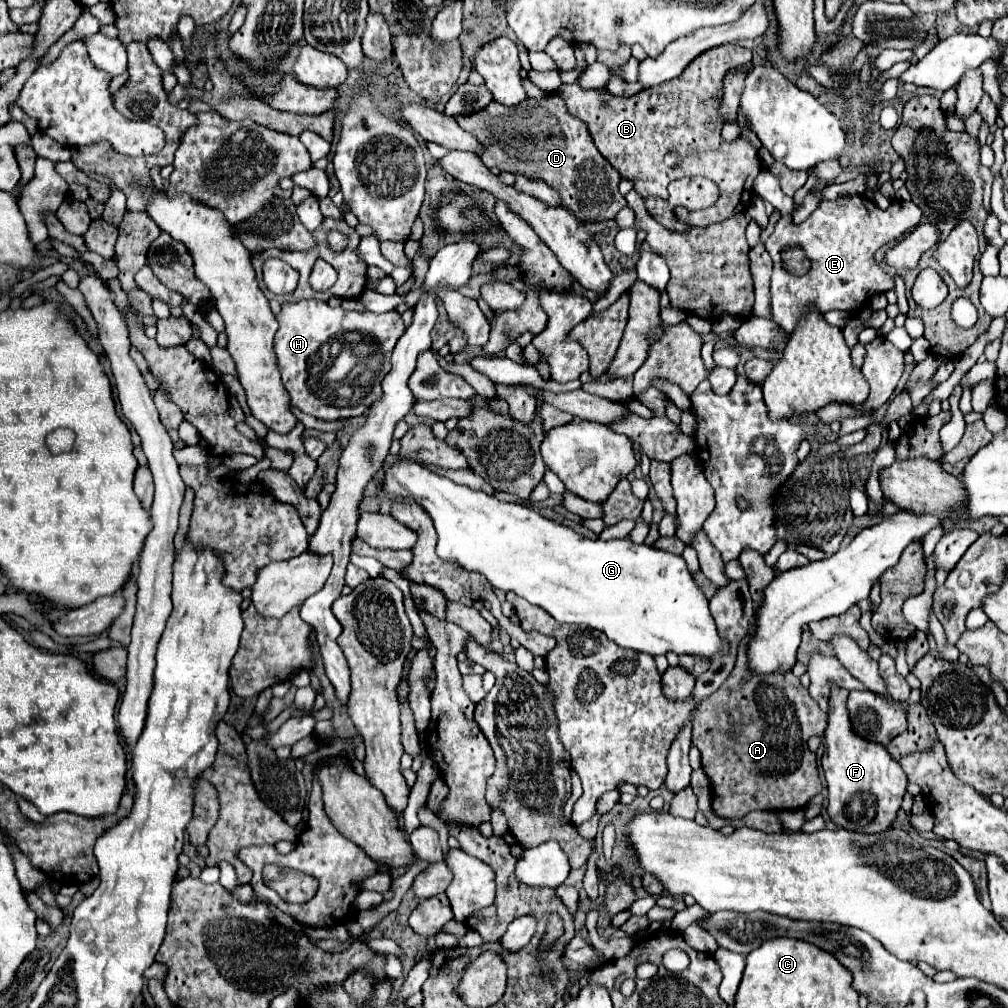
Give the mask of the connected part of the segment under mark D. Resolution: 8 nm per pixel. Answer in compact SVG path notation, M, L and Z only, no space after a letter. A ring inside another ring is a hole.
M555 92L547 94L543 100L529 98L515 108L491 102L483 112L463 116L463 120L457 122L463 130L487 144L487 152L481 156L487 168L497 166L503 172L545 182L559 192L561 206L583 222L611 220L623 206L627 206L625 196L619 192L619 172L599 154L591 142L587 126L567 114L563 100L559 100Z

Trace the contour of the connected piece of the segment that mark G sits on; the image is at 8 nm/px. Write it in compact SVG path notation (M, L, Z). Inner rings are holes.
M393 456L393 458L387 458L385 464L383 464L383 492L385 494L393 494L393 498L409 498L409 500L415 500L417 504L421 504L433 518L435 522L435 528L437 528L437 534L439 534L439 544L437 544L437 554L445 560L453 560L457 562L459 566L467 568L469 572L481 572L491 584L493 588L499 588L499 590L505 590L505 592L515 592L517 596L529 600L531 604L539 606L539 608L545 608L557 622L567 622L567 624L585 624L585 626L591 626L591 628L597 628L601 630L611 642L615 642L617 646L621 648L629 648L629 650L635 650L635 652L645 652L645 654L651 654L651 656L661 656L661 654L667 654L667 652L675 652L677 656L681 654L691 654L691 656L699 656L699 658L707 658L711 660L713 656L717 654L727 654L729 652L729 640L719 636L717 632L717 626L715 626L715 620L709 612L709 600L705 598L701 586L693 580L693 576L689 574L687 570L687 564L681 556L675 556L671 552L663 552L663 550L657 550L653 546L647 546L647 544L635 544L631 542L629 538L623 538L623 540L609 540L609 542L603 542L603 540L589 540L587 536L583 536L581 532L575 532L573 528L569 526L563 526L559 522L553 522L549 518L543 518L537 510L533 508L527 508L527 506L521 506L521 504L507 504L507 502L499 502L497 498L489 496L489 494L483 494L483 492L477 492L477 490L471 490L467 486L459 486L459 484L453 484L451 480L443 478L443 476L437 476L433 472L429 472L427 468L423 468L421 462L415 462L415 460L405 460L405 458L399 458L399 456Z

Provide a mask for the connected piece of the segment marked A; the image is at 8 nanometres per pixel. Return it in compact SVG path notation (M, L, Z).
M753 630L737 646L733 672L719 690L701 700L699 710L693 714L693 746L701 750L701 766L713 788L713 812L721 818L743 818L751 810L797 810L821 792L815 754L807 748L807 740L811 736L823 736L827 714L811 700L807 688L801 686L793 672L757 674L749 670L747 648L751 638Z

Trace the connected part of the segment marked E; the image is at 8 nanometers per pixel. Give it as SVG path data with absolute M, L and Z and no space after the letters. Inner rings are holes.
M763 168L755 178L755 192L769 200L779 212L781 218L775 226L775 232L765 242L765 250L773 258L773 276L771 276L771 320L783 330L793 332L801 318L811 310L825 314L829 310L859 312L875 294L885 294L895 288L895 282L885 274L873 260L873 254L887 242L897 240L905 232L913 230L920 223L922 210L905 200L893 200L887 210L881 210L865 196L845 196L837 200L823 200L813 210L813 214L801 222L793 224L791 220L791 198L783 194L779 180ZM789 244L801 244L805 254L811 260L811 270L803 276L791 276L781 266L781 250Z

